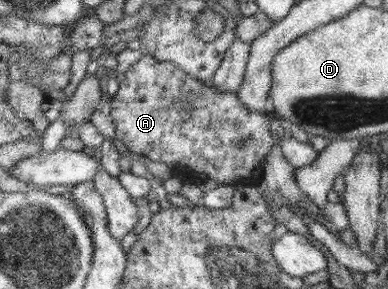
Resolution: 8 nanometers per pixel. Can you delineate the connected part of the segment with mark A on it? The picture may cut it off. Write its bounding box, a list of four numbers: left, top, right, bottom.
[110,54,277,185]

